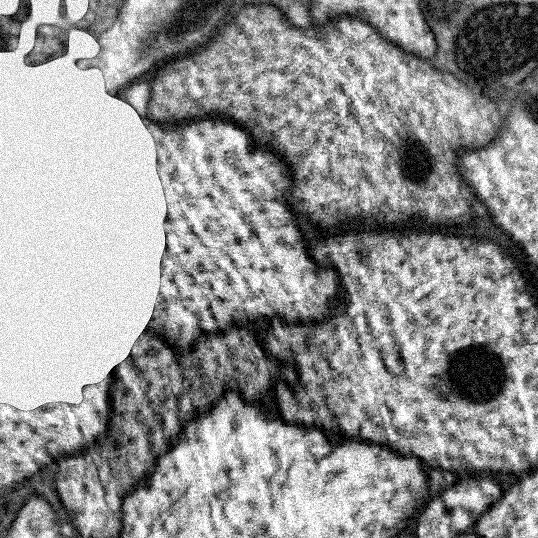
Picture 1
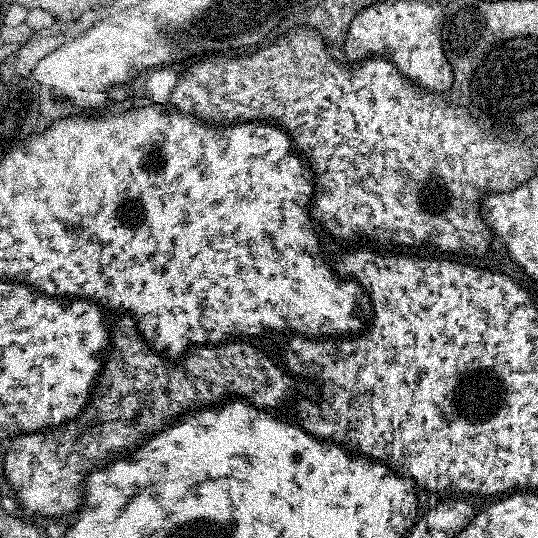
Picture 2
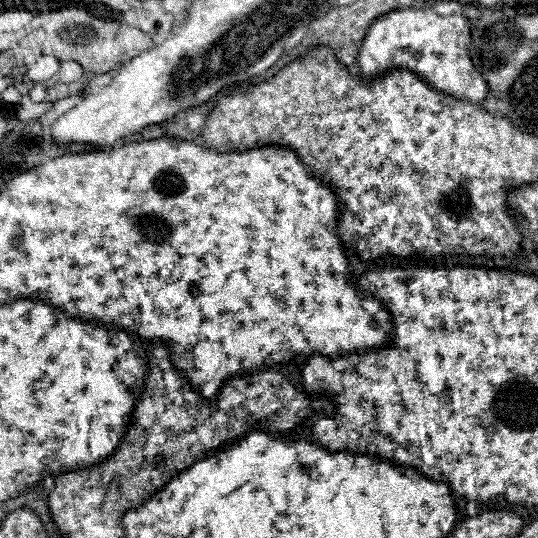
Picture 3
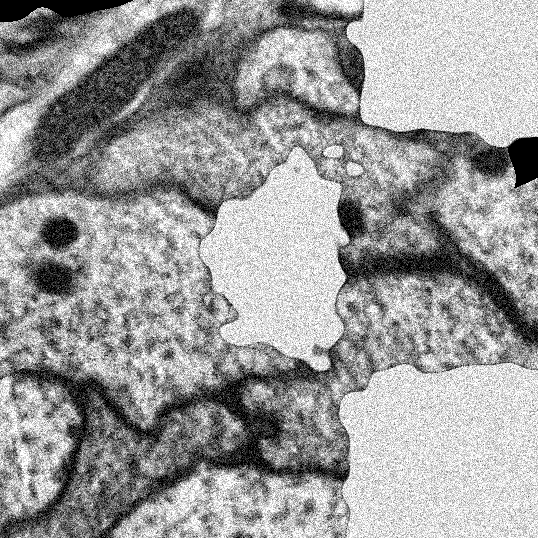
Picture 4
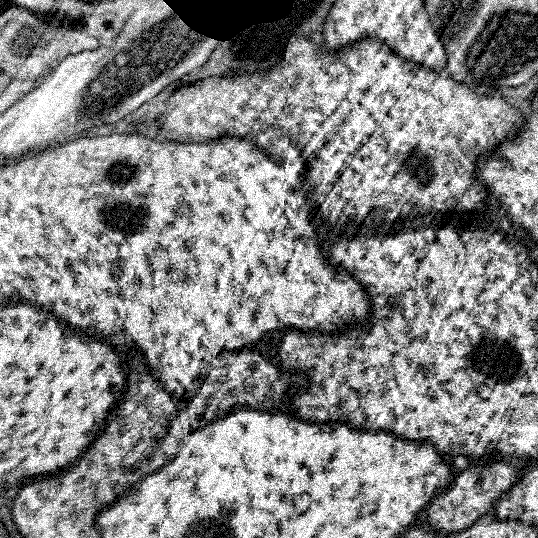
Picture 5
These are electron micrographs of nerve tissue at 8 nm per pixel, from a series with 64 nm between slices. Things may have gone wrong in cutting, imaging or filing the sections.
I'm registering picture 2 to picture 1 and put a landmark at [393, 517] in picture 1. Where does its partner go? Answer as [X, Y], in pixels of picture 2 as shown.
[388, 536]

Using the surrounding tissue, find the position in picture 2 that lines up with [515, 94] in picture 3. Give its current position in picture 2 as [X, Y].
[478, 87]

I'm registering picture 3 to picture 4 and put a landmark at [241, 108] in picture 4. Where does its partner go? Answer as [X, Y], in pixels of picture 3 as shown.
[366, 84]

